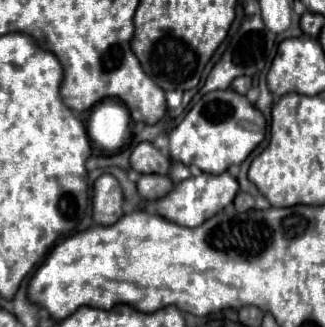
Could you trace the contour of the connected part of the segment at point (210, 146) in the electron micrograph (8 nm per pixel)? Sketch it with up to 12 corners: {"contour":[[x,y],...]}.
{"contour":[[233,89],[197,101],[169,155],[219,175],[265,139],[263,113]]}

